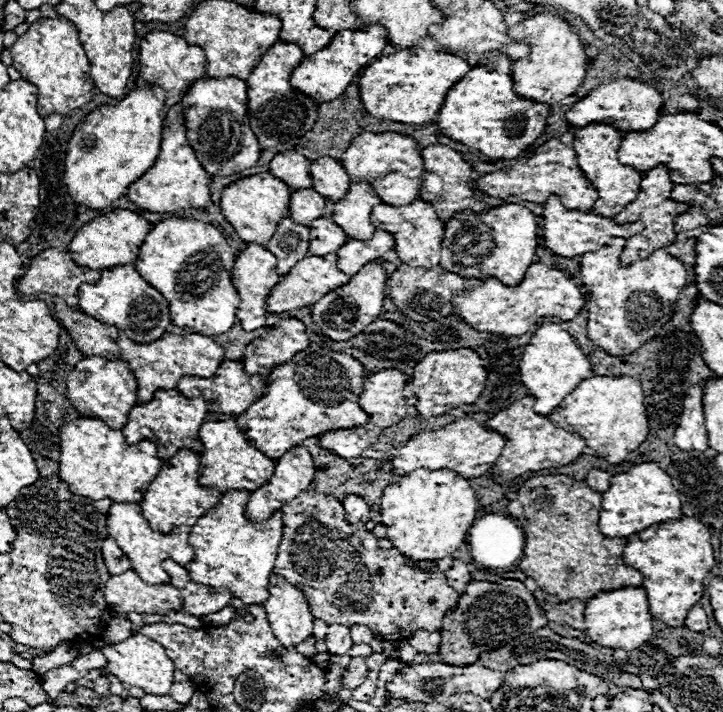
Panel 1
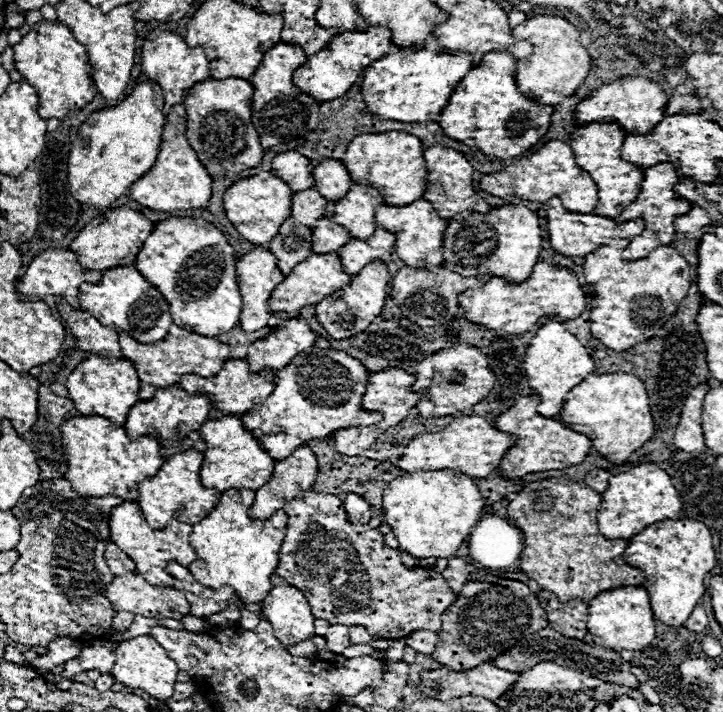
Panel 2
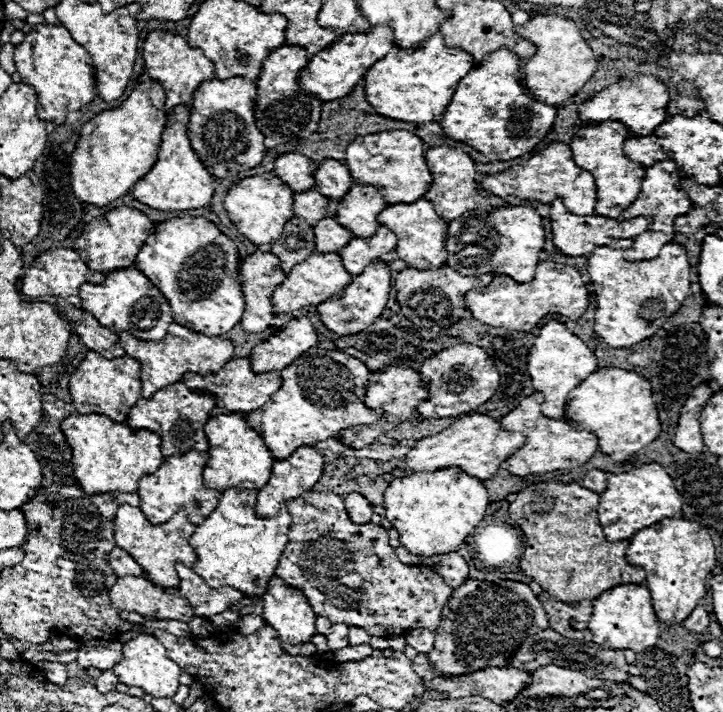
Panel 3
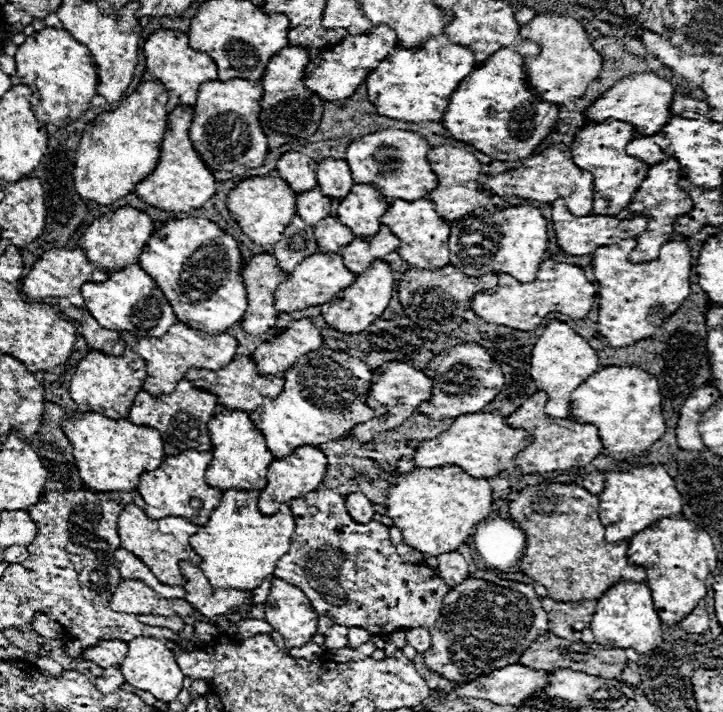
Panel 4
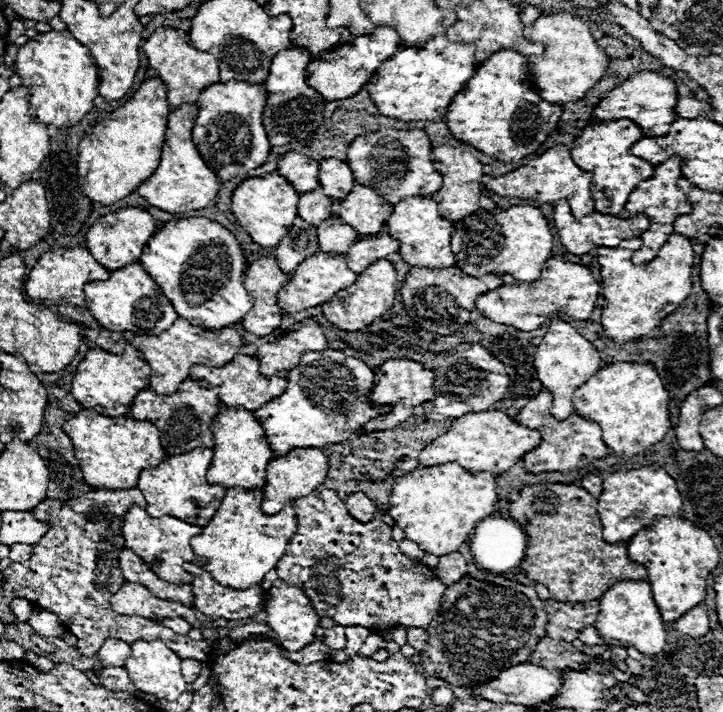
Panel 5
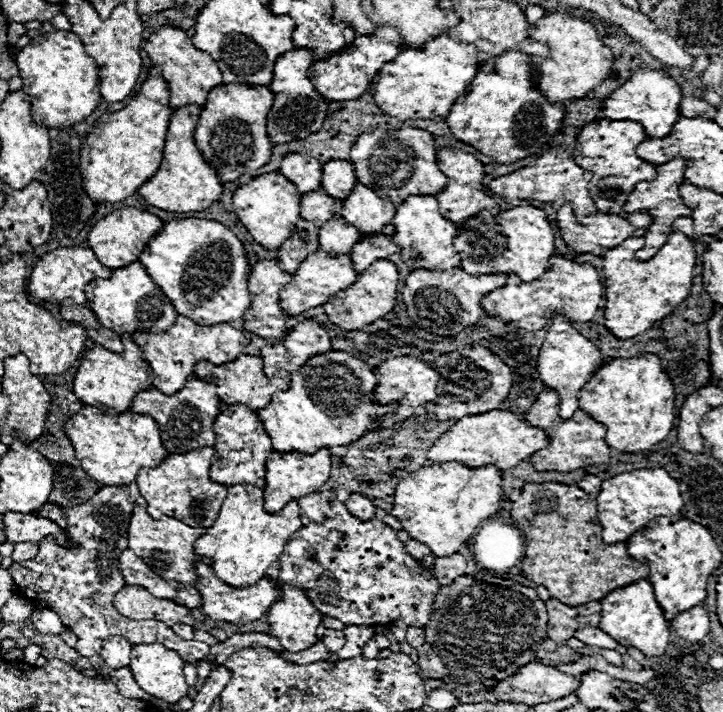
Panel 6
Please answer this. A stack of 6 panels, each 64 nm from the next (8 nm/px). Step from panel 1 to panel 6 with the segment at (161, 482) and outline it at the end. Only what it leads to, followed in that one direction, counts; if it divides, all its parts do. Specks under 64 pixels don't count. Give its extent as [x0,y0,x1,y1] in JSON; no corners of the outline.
[136,448,226,528]

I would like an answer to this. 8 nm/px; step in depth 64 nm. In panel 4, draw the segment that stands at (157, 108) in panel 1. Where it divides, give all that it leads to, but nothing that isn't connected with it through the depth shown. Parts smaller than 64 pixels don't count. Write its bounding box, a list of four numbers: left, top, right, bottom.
[74,80,166,206]

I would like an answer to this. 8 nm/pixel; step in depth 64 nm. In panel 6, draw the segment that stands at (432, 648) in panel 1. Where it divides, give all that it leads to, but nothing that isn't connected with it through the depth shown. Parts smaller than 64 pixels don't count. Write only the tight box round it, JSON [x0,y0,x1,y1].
[406,628,424,648]

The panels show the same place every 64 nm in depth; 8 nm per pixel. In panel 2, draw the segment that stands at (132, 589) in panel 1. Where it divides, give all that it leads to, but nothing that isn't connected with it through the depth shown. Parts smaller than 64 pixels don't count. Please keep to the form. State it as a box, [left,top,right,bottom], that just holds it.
[106,572,190,618]

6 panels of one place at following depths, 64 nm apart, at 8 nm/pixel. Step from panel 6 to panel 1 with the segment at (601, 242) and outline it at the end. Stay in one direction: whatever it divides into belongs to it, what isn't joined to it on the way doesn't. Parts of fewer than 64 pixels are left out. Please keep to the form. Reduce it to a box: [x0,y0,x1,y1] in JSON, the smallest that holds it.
[544,196,644,258]

